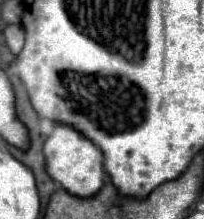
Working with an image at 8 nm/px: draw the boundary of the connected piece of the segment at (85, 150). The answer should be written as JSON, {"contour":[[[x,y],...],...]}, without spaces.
{"contour":[[[54,124],[52,136],[44,144],[44,156],[46,156],[46,172],[48,176],[58,182],[68,194],[78,198],[92,198],[96,196],[104,184],[106,174],[102,168],[102,154],[88,138],[80,136],[74,128],[68,128],[66,124]]]}

